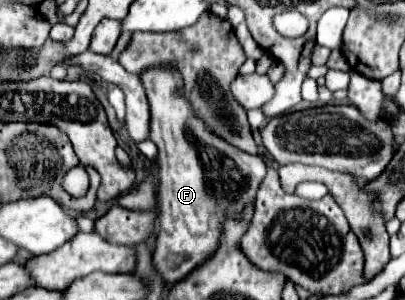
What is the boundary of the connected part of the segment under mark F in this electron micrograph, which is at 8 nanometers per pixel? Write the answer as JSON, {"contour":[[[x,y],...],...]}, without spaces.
{"contour":[[[151,68],[141,74],[141,82],[147,90],[147,98],[151,104],[151,140],[159,148],[157,156],[157,168],[159,168],[159,236],[157,236],[157,248],[155,248],[155,266],[163,274],[163,278],[169,284],[179,282],[181,278],[187,278],[197,266],[201,266],[205,260],[209,260],[215,250],[219,248],[221,236],[223,236],[223,224],[227,218],[241,220],[241,214],[247,206],[255,202],[257,190],[267,174],[267,166],[261,156],[245,154],[243,150],[237,150],[235,146],[229,146],[219,136],[211,134],[209,128],[193,116],[189,102],[181,98],[181,76],[175,70],[165,68]]]}

